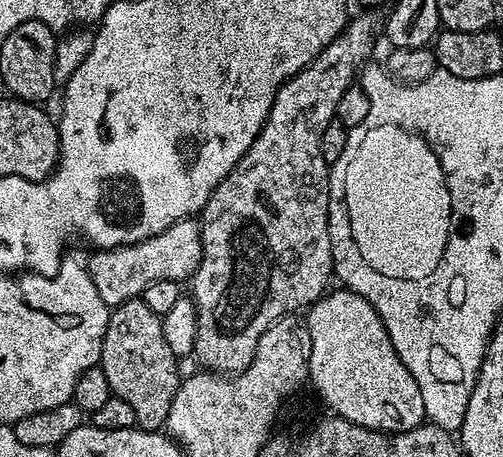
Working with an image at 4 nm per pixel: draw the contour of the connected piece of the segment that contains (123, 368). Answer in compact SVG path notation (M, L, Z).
M141 298L126 300L108 315L99 359L112 393L133 406L136 425L144 430L162 429L181 383L180 361L166 341L162 319Z

